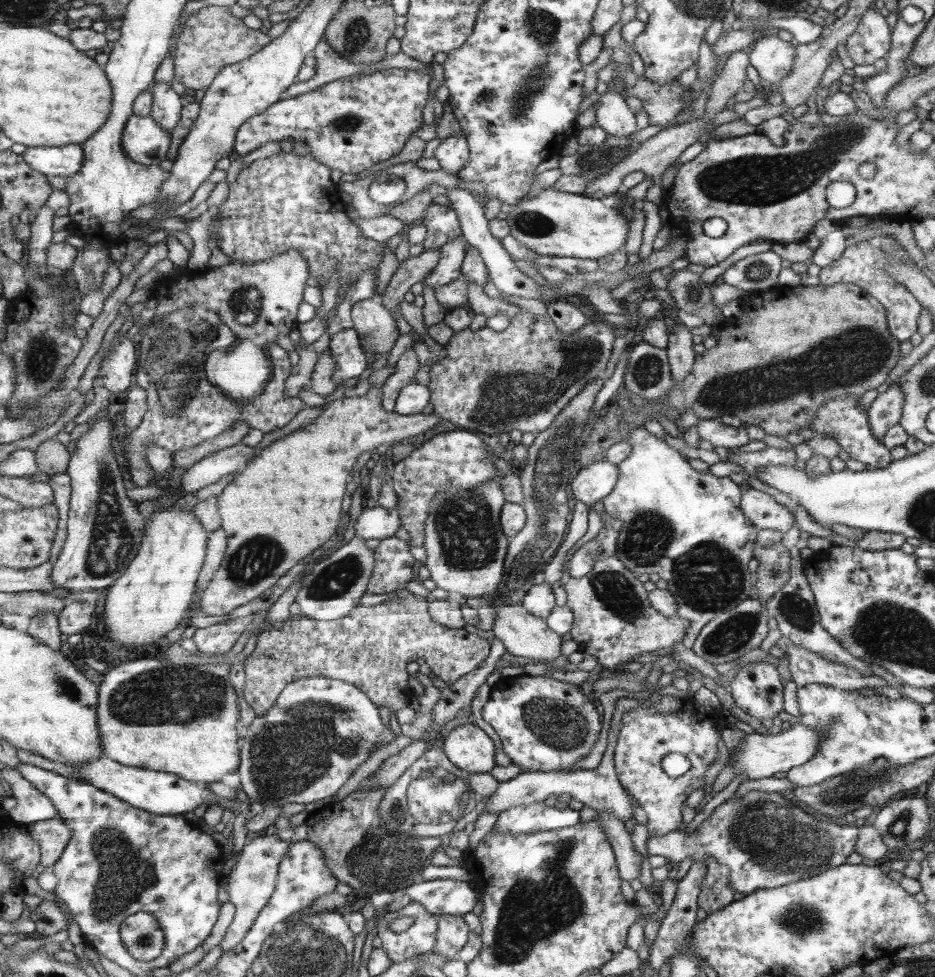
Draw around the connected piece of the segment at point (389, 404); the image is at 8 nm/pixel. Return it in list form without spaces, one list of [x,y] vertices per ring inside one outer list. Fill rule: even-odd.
[[[413,347],[407,349],[396,362],[396,371],[386,379],[386,383],[382,388],[382,407],[386,411],[392,411],[395,407],[396,398],[400,394],[400,390],[415,382],[414,374],[419,369],[418,354]]]

